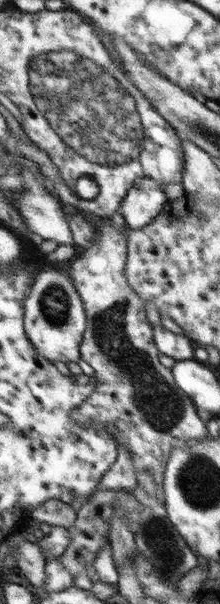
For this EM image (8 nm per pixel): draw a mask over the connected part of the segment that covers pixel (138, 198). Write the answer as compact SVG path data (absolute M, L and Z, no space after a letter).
M150 176L138 179L121 206L126 228L139 230L151 224L167 205L167 196L156 180Z

